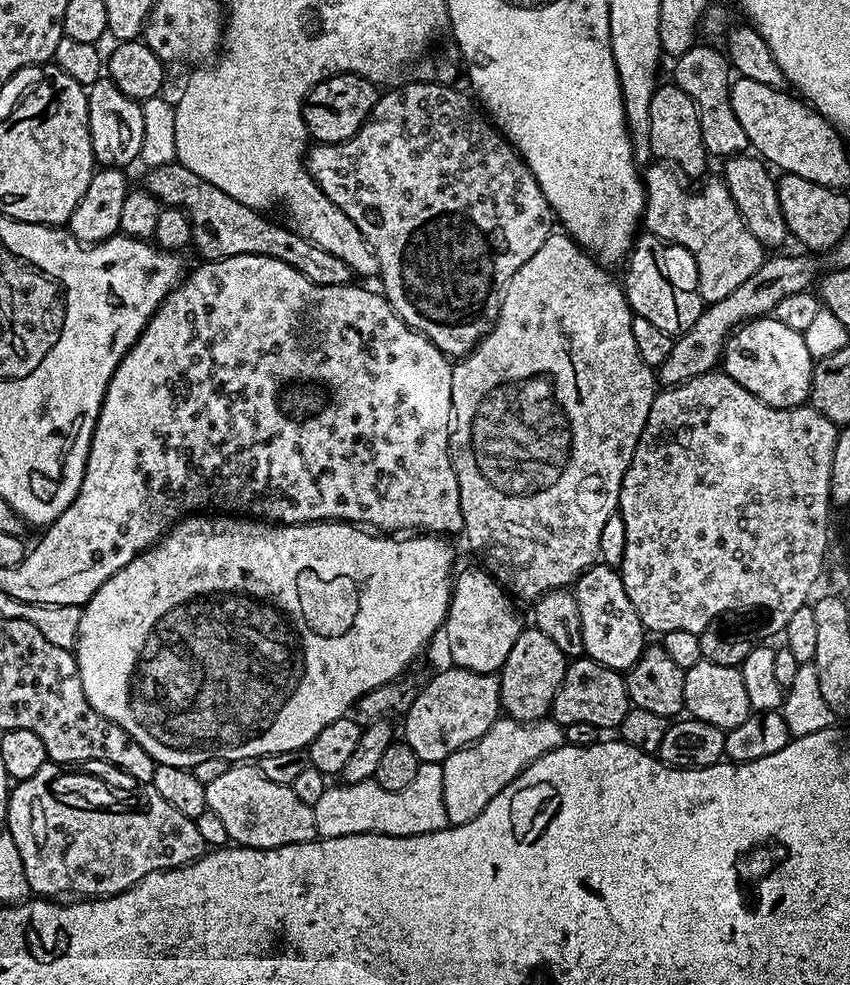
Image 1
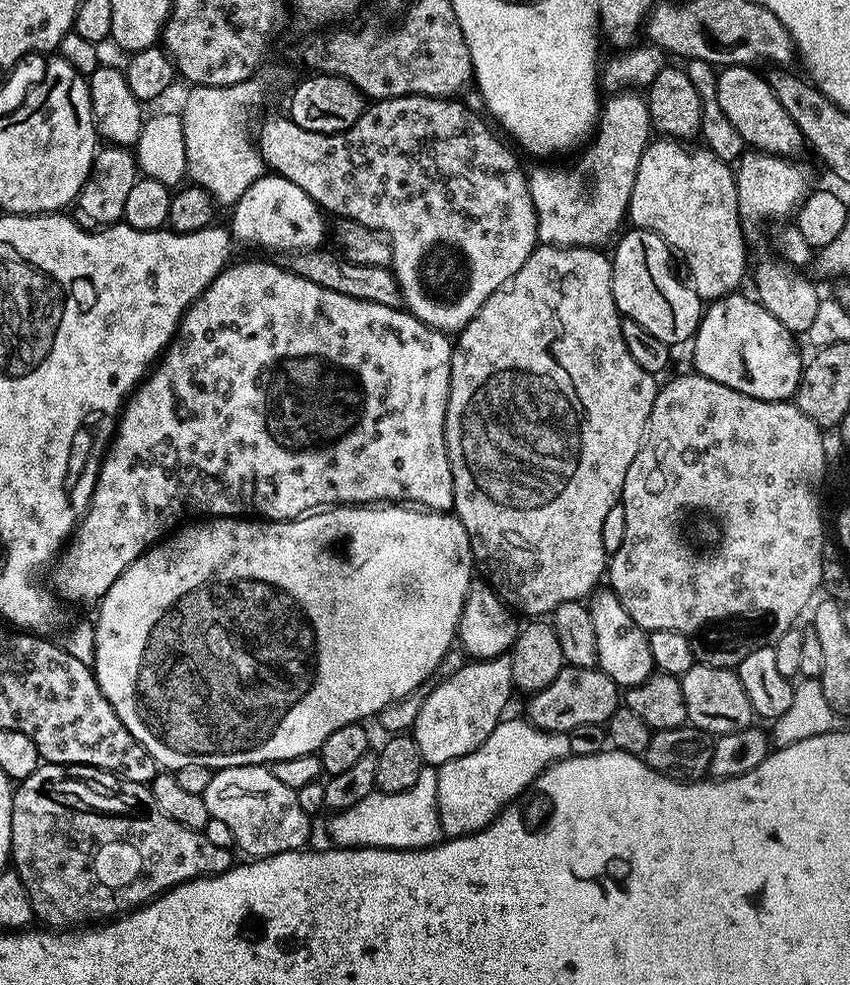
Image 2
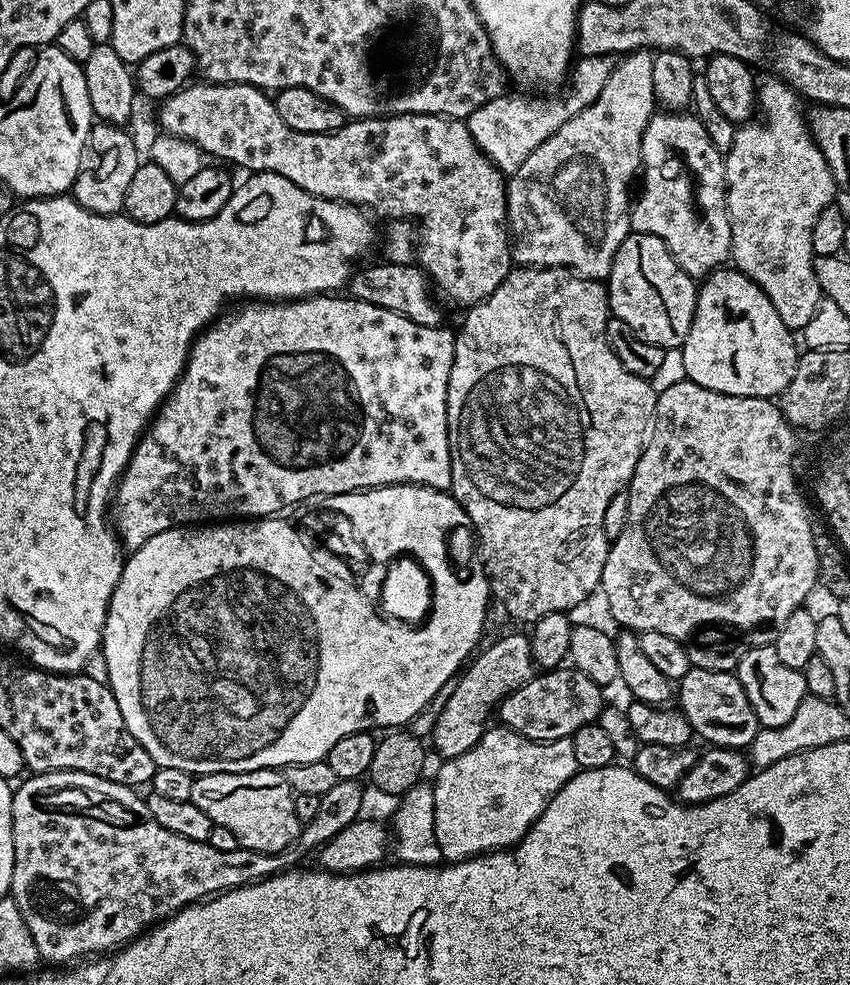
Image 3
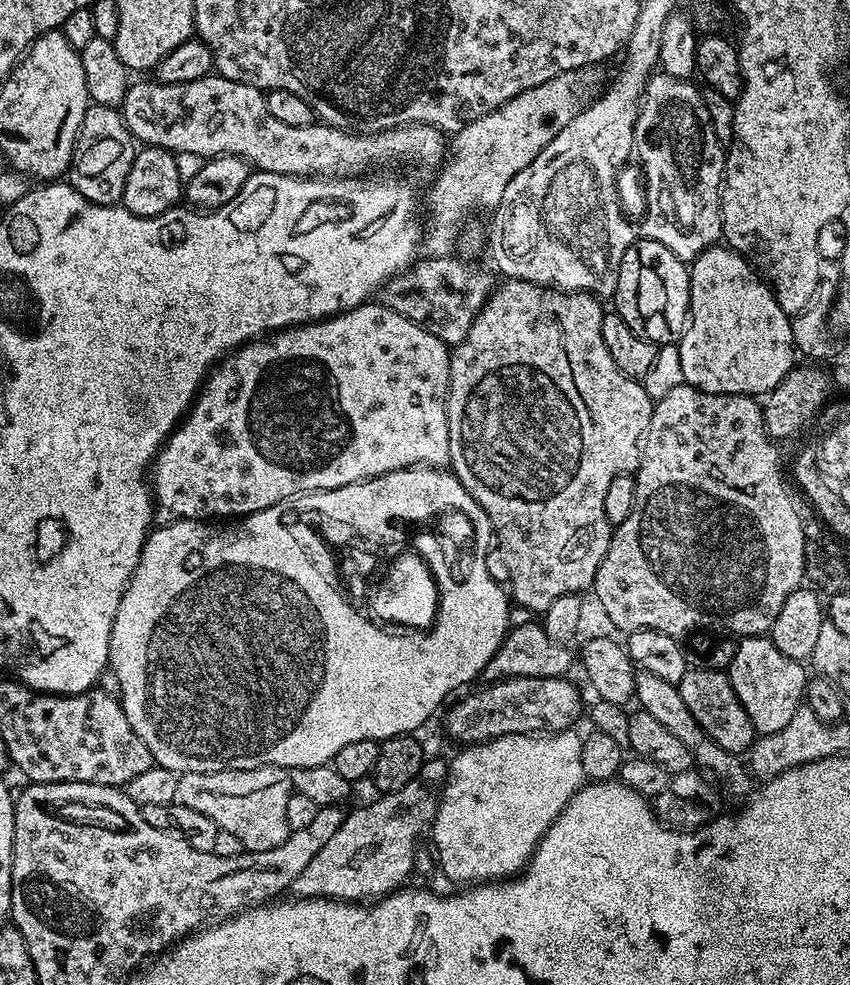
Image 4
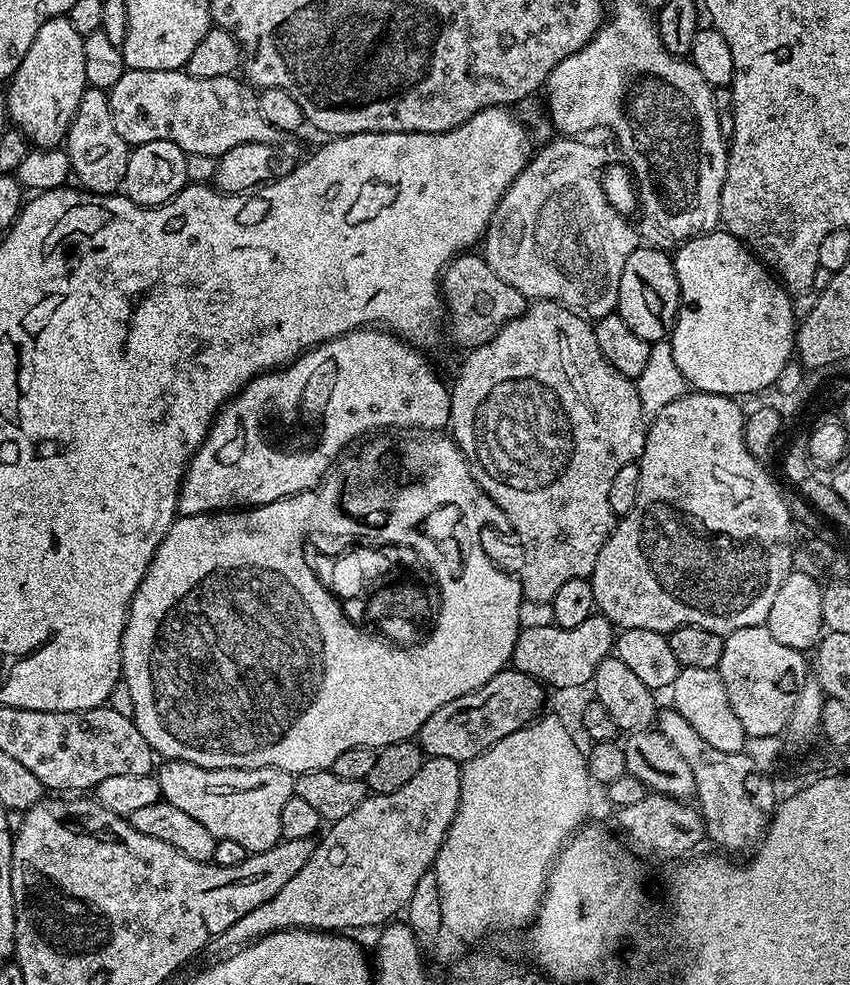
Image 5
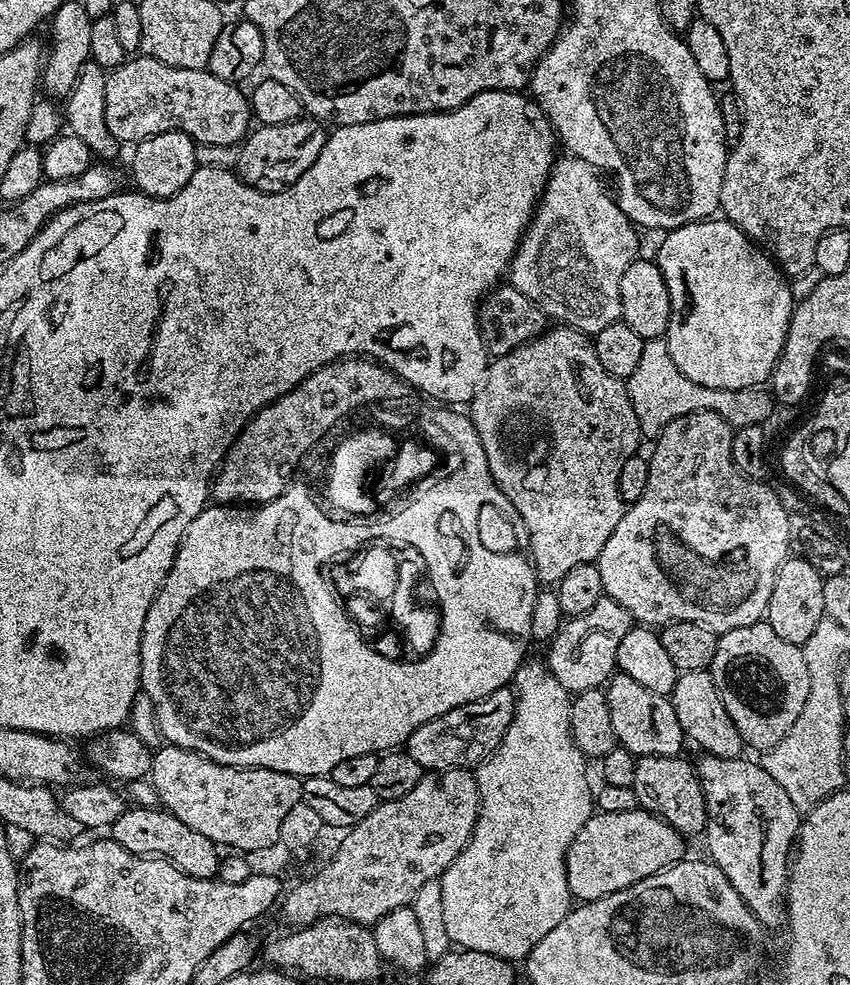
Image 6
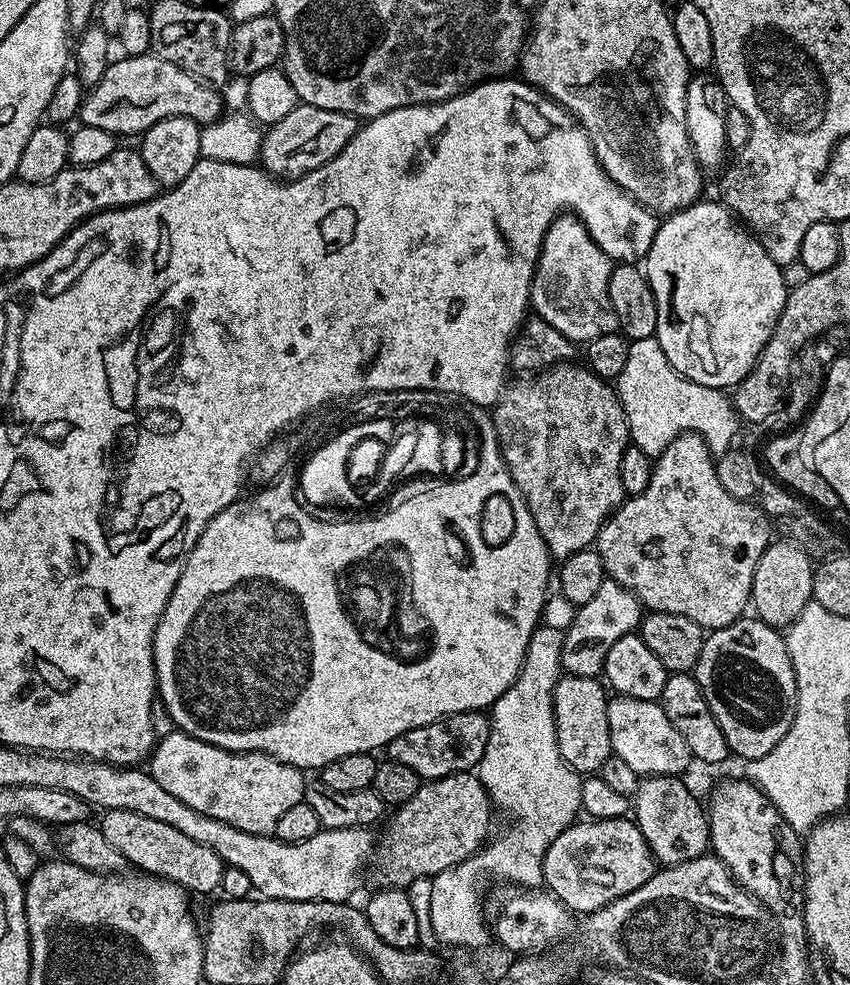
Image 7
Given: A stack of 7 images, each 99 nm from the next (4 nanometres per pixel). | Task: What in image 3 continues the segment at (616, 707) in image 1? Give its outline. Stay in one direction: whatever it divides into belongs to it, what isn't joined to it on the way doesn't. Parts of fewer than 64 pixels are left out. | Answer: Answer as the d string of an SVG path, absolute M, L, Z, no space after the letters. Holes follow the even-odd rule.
M554 668L533 676L526 686L509 694L499 706L499 723L531 740L567 740L582 726L599 721L600 711L606 707L604 692L594 678L586 678L576 668Z

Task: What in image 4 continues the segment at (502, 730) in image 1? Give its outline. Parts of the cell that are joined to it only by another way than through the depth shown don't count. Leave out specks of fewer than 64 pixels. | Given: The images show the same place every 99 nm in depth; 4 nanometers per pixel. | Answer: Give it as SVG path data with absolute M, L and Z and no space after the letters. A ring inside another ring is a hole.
M576 730L566 732L550 732L547 734L537 734L527 736L526 734L510 734L509 736L499 736L496 740L489 740L487 744L470 744L459 749L460 753L456 757L451 757L448 766L448 777L444 783L444 793L440 795L440 805L436 807L436 816L432 820L430 837L432 836L431 847L434 849L435 859L438 861L438 868L441 868L456 886L472 886L477 882L495 882L505 878L515 877L524 871L528 866L528 861L535 854L536 848L540 845L540 840L550 830L550 826L562 814L566 802L583 788L586 781L582 770L582 736Z

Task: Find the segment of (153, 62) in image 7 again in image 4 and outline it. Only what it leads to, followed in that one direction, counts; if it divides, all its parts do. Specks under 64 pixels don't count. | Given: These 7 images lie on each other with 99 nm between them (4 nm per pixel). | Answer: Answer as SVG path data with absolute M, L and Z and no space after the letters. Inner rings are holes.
M213 74L198 82L185 84L161 84L148 78L129 83L122 105L124 124L133 140L144 146L165 148L170 153L185 152L205 158L214 156L240 156L253 169L261 172L277 172L283 176L309 178L359 178L375 160L413 160L420 168L436 170L446 159L446 136L439 128L429 124L406 124L403 128L391 128L385 132L358 132L332 128L328 124L313 122L306 126L285 126L278 122L266 107L266 95L261 89L228 80Z

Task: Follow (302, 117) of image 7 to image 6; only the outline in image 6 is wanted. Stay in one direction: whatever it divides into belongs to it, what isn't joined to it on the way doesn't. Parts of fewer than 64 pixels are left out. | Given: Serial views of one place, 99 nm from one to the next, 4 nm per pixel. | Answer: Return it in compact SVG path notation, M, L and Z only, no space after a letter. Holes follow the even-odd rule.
M301 118L282 126L265 124L249 131L238 148L235 171L251 188L279 190L298 182L310 166L322 154L322 146L328 141L328 132L321 121Z

